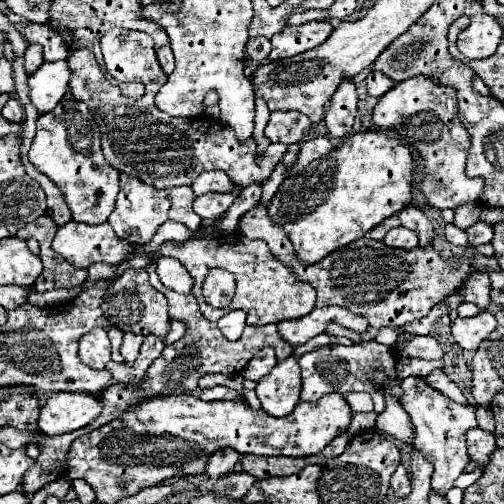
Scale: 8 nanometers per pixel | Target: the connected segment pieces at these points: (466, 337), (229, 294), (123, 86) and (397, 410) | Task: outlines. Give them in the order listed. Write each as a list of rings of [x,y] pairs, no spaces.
[[[481,311],[479,315],[475,317],[469,317],[469,319],[461,319],[457,317],[453,321],[453,337],[455,341],[463,347],[463,349],[471,349],[475,351],[479,347],[479,343],[497,327],[497,321],[491,313],[487,311]]]
[[[217,269],[207,275],[203,285],[203,295],[207,303],[211,303],[213,307],[225,307],[229,305],[229,299],[233,299],[233,287],[235,287],[233,275]]]
[[[115,81],[115,85],[121,89],[123,95],[127,95],[131,99],[137,99],[137,97],[141,97],[145,93],[144,85],[140,82],[121,83]]]
[[[383,393],[383,397],[385,397],[385,411],[377,417],[375,427],[403,443],[411,443],[413,427],[411,427],[409,415],[403,411],[403,407],[397,403],[397,399],[393,399],[387,393]]]

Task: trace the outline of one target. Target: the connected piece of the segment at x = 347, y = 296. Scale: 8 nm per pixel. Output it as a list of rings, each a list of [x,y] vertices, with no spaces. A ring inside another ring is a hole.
[[[255,207],[247,211],[241,219],[239,229],[249,239],[265,241],[271,253],[275,255],[275,259],[285,263],[297,275],[297,279],[309,283],[311,287],[317,287],[317,307],[343,305],[351,313],[359,313],[366,317],[369,326],[366,332],[361,334],[352,332],[338,323],[329,324],[325,330],[333,336],[348,337],[355,343],[374,340],[381,327],[399,331],[401,327],[425,317],[427,311],[435,303],[439,303],[443,297],[451,293],[457,293],[461,289],[461,283],[471,275],[471,271],[475,271],[473,255],[461,255],[457,259],[443,259],[439,251],[433,249],[433,245],[415,247],[407,251],[407,249],[389,247],[383,241],[375,241],[371,237],[357,239],[349,243],[347,247],[337,249],[333,255],[327,255],[325,259],[321,259],[321,263],[303,265],[293,255],[289,237],[277,225],[273,225],[265,207]],[[363,263],[369,263],[369,287],[365,285],[367,279],[359,275],[363,271]]]

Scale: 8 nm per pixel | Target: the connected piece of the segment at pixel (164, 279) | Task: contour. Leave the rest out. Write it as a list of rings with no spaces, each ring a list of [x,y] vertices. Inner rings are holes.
[[[163,257],[163,265],[157,265],[157,273],[159,273],[159,279],[165,287],[169,287],[177,293],[183,293],[183,295],[191,293],[195,281],[179,261]]]

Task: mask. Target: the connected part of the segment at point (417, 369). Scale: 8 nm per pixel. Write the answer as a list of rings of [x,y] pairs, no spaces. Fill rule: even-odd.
[[[407,357],[407,361],[399,361],[399,359],[397,359],[395,365],[397,365],[395,369],[397,369],[397,377],[399,377],[399,379],[409,377],[409,375],[427,377],[429,371],[443,367],[441,361],[423,361],[423,359],[413,359],[413,357]]]

